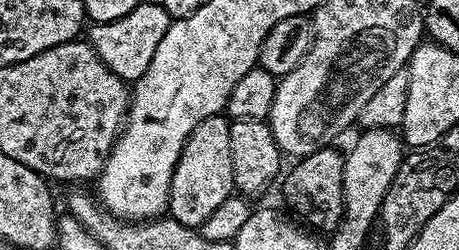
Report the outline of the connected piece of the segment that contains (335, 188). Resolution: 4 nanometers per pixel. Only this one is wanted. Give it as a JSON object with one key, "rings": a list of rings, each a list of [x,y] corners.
{"rings":[[[329,145],[314,153],[297,158],[293,162],[296,164],[289,169],[288,176],[286,176],[287,171],[283,176],[283,179],[285,178],[285,205],[283,204],[283,206],[301,224],[307,225],[317,232],[331,233],[335,231],[344,212],[344,155],[336,152],[336,149],[335,146]]]}

